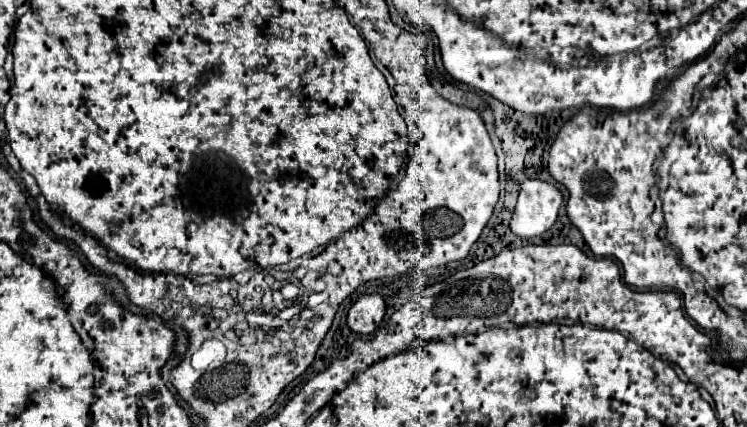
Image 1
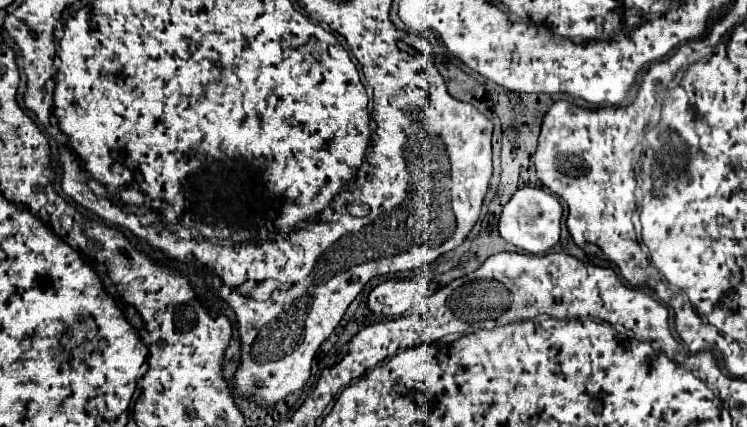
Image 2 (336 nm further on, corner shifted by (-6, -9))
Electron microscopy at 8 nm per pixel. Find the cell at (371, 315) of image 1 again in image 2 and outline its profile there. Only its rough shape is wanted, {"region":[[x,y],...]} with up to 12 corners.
{"region":[[386,281],[368,295],[368,309],[400,317],[412,305],[410,281]]}

